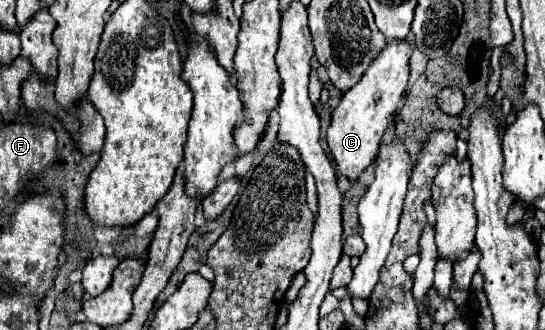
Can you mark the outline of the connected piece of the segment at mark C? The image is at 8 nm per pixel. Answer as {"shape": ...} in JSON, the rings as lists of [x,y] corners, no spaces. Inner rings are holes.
{"shape":[[[393,39],[383,47],[379,57],[371,61],[369,69],[363,73],[361,81],[345,91],[337,109],[331,113],[331,125],[327,131],[327,143],[335,165],[343,177],[349,181],[357,179],[377,157],[379,141],[383,139],[389,123],[393,121],[401,99],[407,91],[409,83],[409,59],[411,59],[411,45],[407,39]]]}

